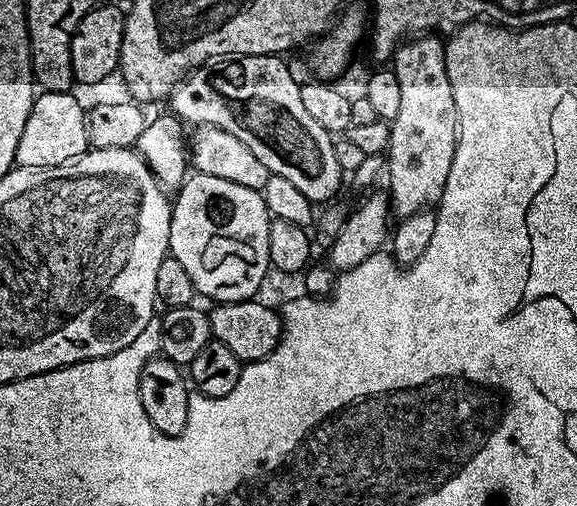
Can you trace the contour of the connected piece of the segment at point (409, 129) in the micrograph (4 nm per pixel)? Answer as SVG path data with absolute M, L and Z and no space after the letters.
M421 33L404 40L390 60L390 70L398 77L398 117L390 121L390 145L388 159L388 187L390 211L397 220L410 217L419 211L435 208L446 189L446 177L450 177L450 165L454 165L456 148L456 98L450 89L450 77L446 71L445 40L436 33Z

